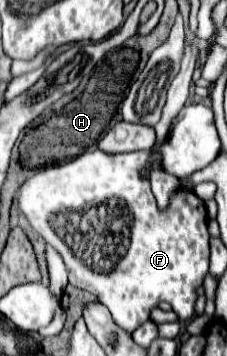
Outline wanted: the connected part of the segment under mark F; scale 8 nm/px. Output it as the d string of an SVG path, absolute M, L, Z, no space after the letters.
M99 149L95 151L85 151L83 155L75 157L75 159L69 159L61 165L51 165L51 167L45 167L45 169L39 169L33 177L29 177L21 189L19 189L19 211L27 217L29 225L49 243L53 245L65 265L67 265L67 271L69 271L69 283L79 287L79 289L85 289L89 293L93 293L113 315L113 321L125 329L127 333L133 333L141 323L145 323L149 319L149 311L153 307L157 307L161 301L167 301L171 305L172 310L177 313L179 321L187 321L193 317L193 303L197 299L197 293L195 289L201 287L207 271L209 271L209 233L207 233L207 211L205 211L205 205L203 201L191 193L191 191L185 191L185 189L179 189L173 193L171 197L171 203L167 207L167 211L159 211L157 209L157 203L155 203L155 197L151 193L151 187L147 185L147 181L141 177L141 169L145 167L147 163L147 151L135 151L135 153L119 153L119 155L107 155Z

